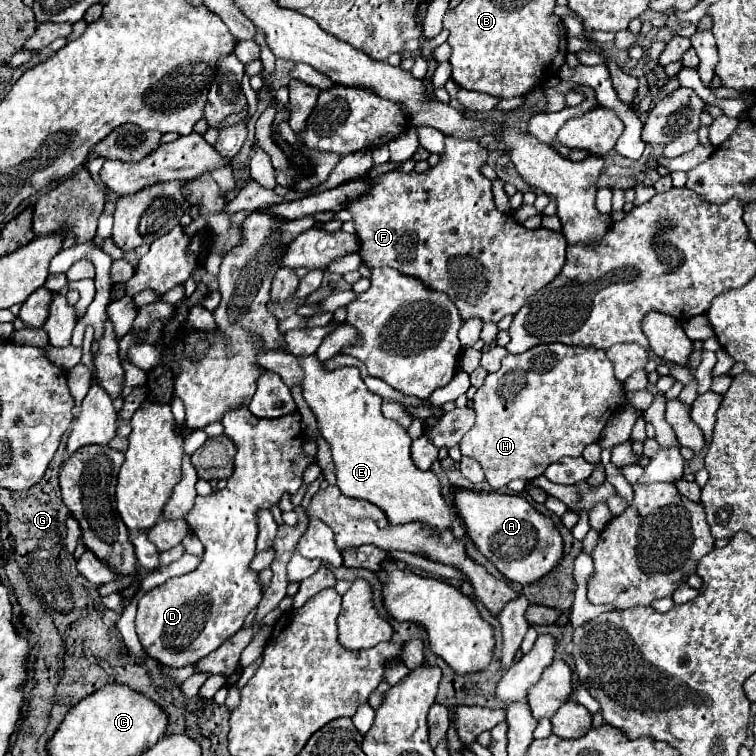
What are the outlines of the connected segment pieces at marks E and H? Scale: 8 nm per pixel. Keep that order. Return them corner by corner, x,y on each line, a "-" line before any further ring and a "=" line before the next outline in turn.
315,356
299,358
299,364
305,372
303,398
317,416
323,438
331,444
341,494
379,506
391,526
419,522
433,528
435,534
449,530
453,526
453,514
441,496
437,476
413,464
407,430
381,414
381,398
367,390
359,370
345,366
325,372
=
565,344
535,346
523,354
505,356
501,368
485,378
473,398
477,422
463,436
459,448
463,456
475,458
483,466
485,480
493,488
501,488
515,478
537,478
551,462
565,456
581,456
585,446
599,440
599,434
613,412
623,406
627,406
623,384
613,376
611,360
603,350

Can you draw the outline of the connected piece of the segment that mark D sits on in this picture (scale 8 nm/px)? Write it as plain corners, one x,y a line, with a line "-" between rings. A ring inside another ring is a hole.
247,406
239,410
229,410
223,416
225,436
237,446
235,454
235,470
227,480
223,490
215,490
209,496
197,496
195,508
185,516
187,526
191,532
201,540
205,546
203,562
197,570
169,578
165,584
145,592
137,602
137,636
143,644
147,656
159,660
163,666
183,668
187,664
195,664
209,652
217,650
227,638
231,638
237,630
243,628
247,614
259,604
261,600
261,584
257,582
257,574
249,570
249,562
255,556
255,540
257,540
257,512
261,508
271,508
279,504
283,494
293,496
303,484
303,472
309,464
317,462
315,456
303,452
303,442
299,442
301,430
301,414
287,414
281,418
257,418
249,412

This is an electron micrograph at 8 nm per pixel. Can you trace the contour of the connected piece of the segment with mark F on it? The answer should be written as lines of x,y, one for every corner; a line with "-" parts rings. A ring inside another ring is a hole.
445,136
445,154
441,158
441,162
435,166
435,168
429,168
427,172
423,174
417,174
417,172
409,172
409,174
403,174
399,170
393,170
393,172
385,172
381,174
379,178
375,178
371,190
359,198
359,200
353,200
349,202
349,210
353,212
353,222
357,226
357,236
361,240
361,254
365,258
365,262
373,268
379,268
379,266
389,266
389,268
395,268
399,270
401,274
407,274
407,276
413,276
417,280
421,280
425,286
429,286
431,290
437,290
437,292
445,292
449,296
449,300
453,300
453,304
457,306
459,314
463,320
469,320
469,318
481,318
483,322
499,322
503,316
509,316
509,314
517,314
517,310
527,302
527,298
531,294
535,294
539,288
547,286
563,268
565,264
565,248
567,248
567,240
563,238
561,232
553,232
553,230
547,230
547,228
537,228
537,230
527,230
523,224
519,222
509,222
511,220
511,214
503,214
497,210
495,202
493,202
493,194
491,194
491,180
487,180
483,174
481,174
481,166
487,162
487,150
479,146
479,140
459,140
459,138
453,138
453,136

